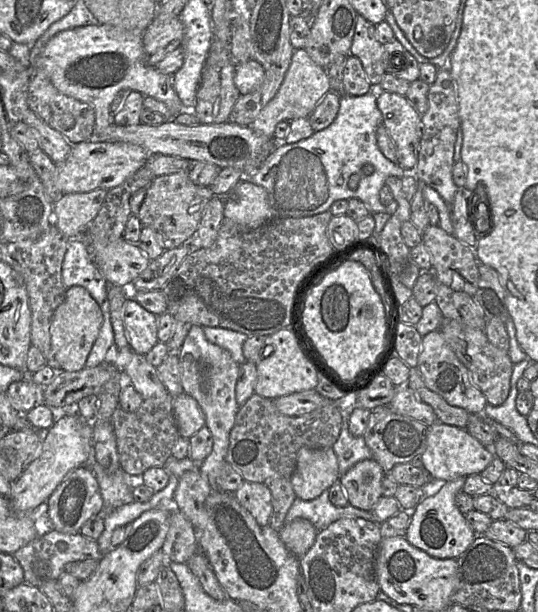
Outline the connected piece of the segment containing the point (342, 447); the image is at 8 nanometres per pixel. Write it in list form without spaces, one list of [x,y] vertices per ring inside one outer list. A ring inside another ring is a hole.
[[[344,419],[337,441],[332,446],[338,460],[340,476],[344,475],[353,465],[373,459],[369,447],[362,436],[353,436],[348,429],[348,419]]]

